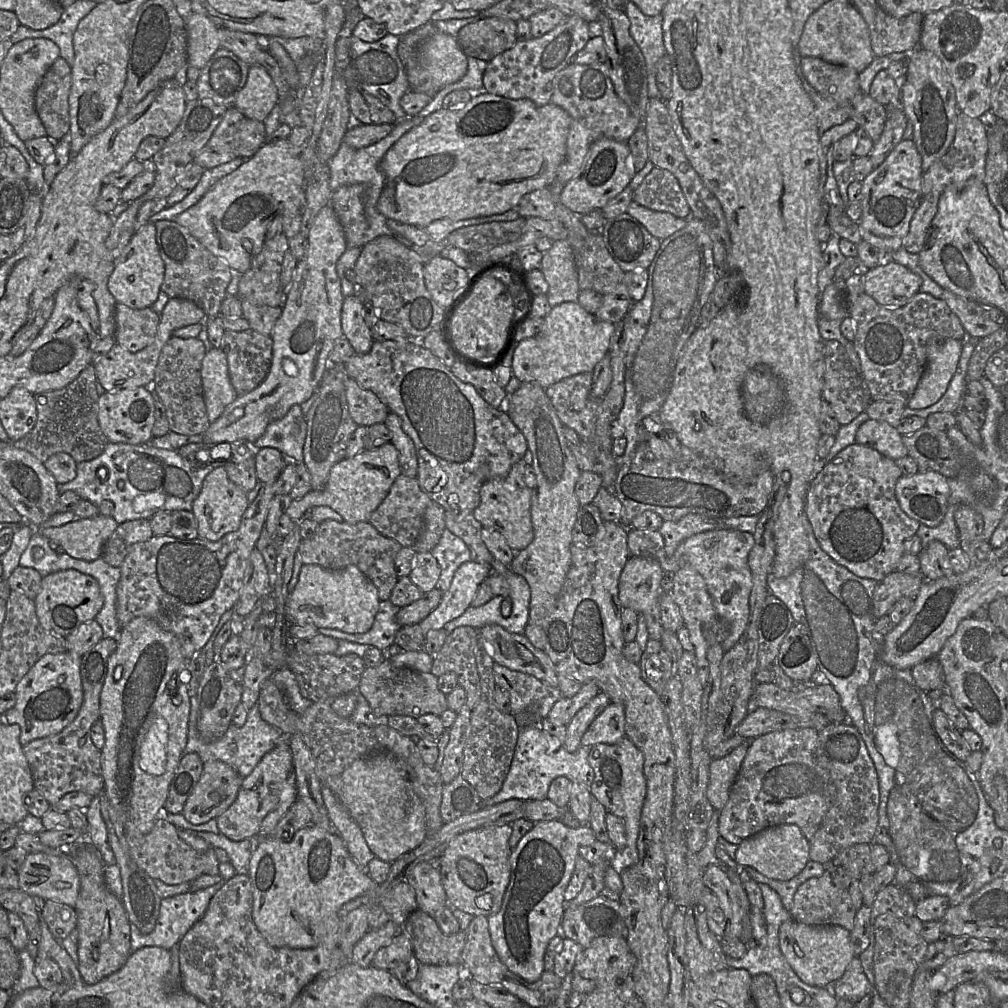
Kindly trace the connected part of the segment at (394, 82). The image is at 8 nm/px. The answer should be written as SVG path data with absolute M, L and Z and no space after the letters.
M388 32L386 36L376 42L365 42L351 34L349 37L349 64L344 71L348 90L350 87L360 87L385 104L398 120L408 117L400 105L402 96L411 90L404 64L397 52L400 36Z

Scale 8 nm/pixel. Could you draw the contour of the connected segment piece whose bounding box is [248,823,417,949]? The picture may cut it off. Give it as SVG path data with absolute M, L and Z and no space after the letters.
M312 823L298 830L289 842L263 839L251 853L249 878L252 885L252 918L267 943L275 948L288 947L307 949L316 947L326 934L326 922L348 901L360 896L370 895L371 901L380 905L391 921L403 926L408 916L417 909L414 889L406 882L399 882L383 895L377 896L377 887L349 854L344 841L337 833L330 833Z

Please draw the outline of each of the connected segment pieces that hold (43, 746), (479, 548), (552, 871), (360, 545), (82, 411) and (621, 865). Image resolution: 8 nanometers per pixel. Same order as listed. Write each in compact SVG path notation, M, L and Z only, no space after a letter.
M103 638L81 656L80 677L83 702L75 719L58 734L33 740L23 751L37 789L51 806L65 794L81 791L96 797L104 790L101 751L94 745L90 731L100 719L100 694L108 670L108 660L117 648L117 640Z
M444 511L445 528L459 537L469 548L471 560L491 566L493 557L481 539L481 524L470 511Z
M560 820L534 823L510 854L510 879L499 911L488 917L492 946L501 962L527 982L537 981L544 972L544 955L549 942L560 935L561 920L566 908L564 892L575 868L579 847L596 841L593 830L585 824L577 828L565 826Z
M325 520L318 524L312 538L301 540L296 555L302 564L319 565L326 569L356 566L376 587L379 601L385 601L389 599L398 580L394 559L400 549L400 544L381 535L369 521L350 524L345 521Z
M93 364L88 365L67 386L53 391L34 394L37 422L23 438L10 442L44 463L58 452L69 454L76 463L90 461L100 456L109 442L98 422L98 399L96 374Z
M624 736L615 744L599 743L589 747L588 762L594 772L590 792L608 812L620 817L625 826L626 846L611 856L611 865L620 873L639 861L637 839L640 817L646 796L646 779L643 773L644 756L634 743Z

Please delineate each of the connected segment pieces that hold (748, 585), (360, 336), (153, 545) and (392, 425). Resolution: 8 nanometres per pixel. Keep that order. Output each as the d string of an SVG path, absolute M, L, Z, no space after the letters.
M732 529L709 530L685 539L671 558L667 558L664 552L659 560L663 569L662 592L671 591L674 574L682 567L691 567L704 578L714 608L728 627L728 634L721 643L724 653L737 644L748 625L749 597L753 585L748 554L753 546L754 538L749 532Z
M357 293L344 297L341 311L341 327L356 354L367 354L372 348L370 328L363 319L362 299Z
M275 481L267 482L262 485L255 499L248 504L248 507L242 516L239 528L236 531L224 535L222 538L220 538L217 541L209 541L200 537L191 538L191 539L176 538L169 534L166 534L166 535L152 536L146 541L139 542L133 545L120 566L121 575L116 587L116 615L120 627L127 625L131 620L133 620L136 617L140 617L140 616L147 617L156 621L157 624L163 630L168 631L176 636L176 638L180 643L181 651L185 659L193 658L200 650L202 650L203 647L208 642L209 638L211 637L214 629L220 622L222 615L229 610L233 610L235 604L239 599L240 589L242 587L243 577L244 577L249 556L252 550L255 548L256 541L258 540L261 531L264 528L269 505L275 496L274 482Z
M389 412L384 424L390 432L389 442L398 452L401 474L416 478L418 463L415 447L411 438L401 428L400 417Z

